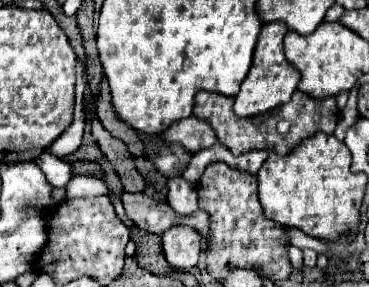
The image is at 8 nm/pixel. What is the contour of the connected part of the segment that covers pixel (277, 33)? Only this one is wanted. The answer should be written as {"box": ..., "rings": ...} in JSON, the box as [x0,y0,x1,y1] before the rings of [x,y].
{"box":[235,22,299,118],"rings":[[[269,22],[263,24],[257,46],[255,46],[255,54],[253,54],[253,64],[251,70],[247,74],[247,78],[241,84],[239,94],[235,96],[235,114],[241,118],[249,118],[249,116],[257,116],[263,114],[267,110],[273,110],[285,102],[291,100],[291,94],[297,90],[299,84],[299,72],[285,60],[283,54],[283,36],[287,34],[287,26],[283,22]]]}

